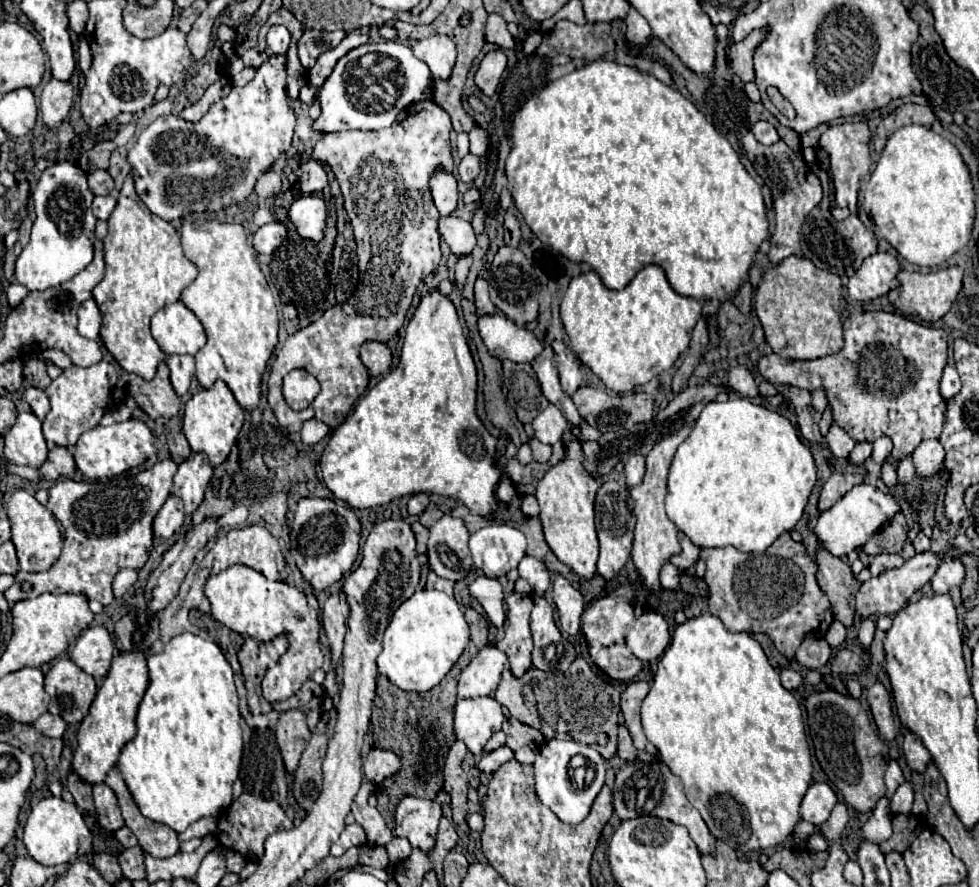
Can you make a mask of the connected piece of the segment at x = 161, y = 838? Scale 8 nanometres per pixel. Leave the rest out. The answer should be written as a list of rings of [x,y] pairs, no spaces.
[[[113,767],[107,773],[105,783],[115,791],[115,795],[119,799],[119,805],[121,805],[121,811],[123,811],[125,825],[137,835],[141,849],[145,853],[157,857],[157,859],[173,857],[179,851],[177,833],[171,827],[167,827],[163,823],[155,823],[151,819],[145,819],[141,815],[141,811],[137,809],[137,805],[135,805],[131,793],[127,789],[123,777],[117,771],[117,767]]]

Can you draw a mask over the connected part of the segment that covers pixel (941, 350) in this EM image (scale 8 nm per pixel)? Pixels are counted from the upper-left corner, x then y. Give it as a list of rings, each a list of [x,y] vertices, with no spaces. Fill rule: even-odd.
[[[889,313],[889,329],[885,329],[885,337],[887,339],[883,341],[887,343],[881,343],[881,339],[869,343],[845,343],[839,353],[805,363],[791,359],[781,361],[777,353],[771,353],[759,359],[759,373],[773,385],[789,385],[789,387],[793,385],[807,391],[823,389],[829,399],[835,425],[845,429],[857,443],[861,441],[873,443],[881,435],[891,437],[893,441],[891,457],[899,461],[911,455],[921,441],[937,439],[941,435],[945,401],[939,393],[939,379],[943,367],[947,365],[947,333],[943,329],[923,327],[919,323],[907,321],[897,313]]]

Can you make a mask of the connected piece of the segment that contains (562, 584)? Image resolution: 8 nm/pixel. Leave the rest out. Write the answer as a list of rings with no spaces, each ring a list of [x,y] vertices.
[[[557,575],[553,581],[553,601],[559,609],[561,627],[569,635],[575,635],[581,627],[581,615],[585,611],[583,595],[563,575]]]

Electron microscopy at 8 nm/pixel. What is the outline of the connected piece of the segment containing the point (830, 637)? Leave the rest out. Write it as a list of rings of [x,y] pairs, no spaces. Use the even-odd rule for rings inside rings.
[[[833,621],[831,627],[829,627],[829,631],[825,633],[825,641],[827,641],[833,649],[837,649],[837,647],[843,643],[843,639],[845,639],[845,627],[843,627],[843,623]]]

